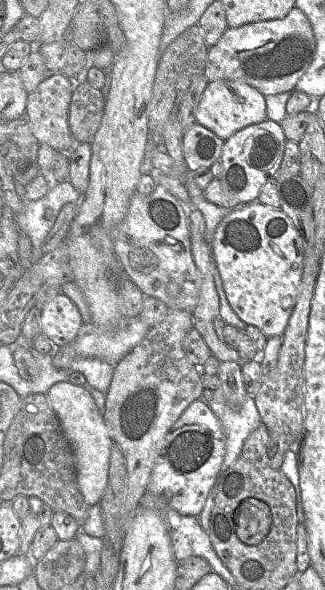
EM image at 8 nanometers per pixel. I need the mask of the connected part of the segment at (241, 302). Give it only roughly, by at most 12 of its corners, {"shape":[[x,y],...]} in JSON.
{"shape":[[280,209],[226,215],[210,243],[228,303],[281,336],[305,248]]}

